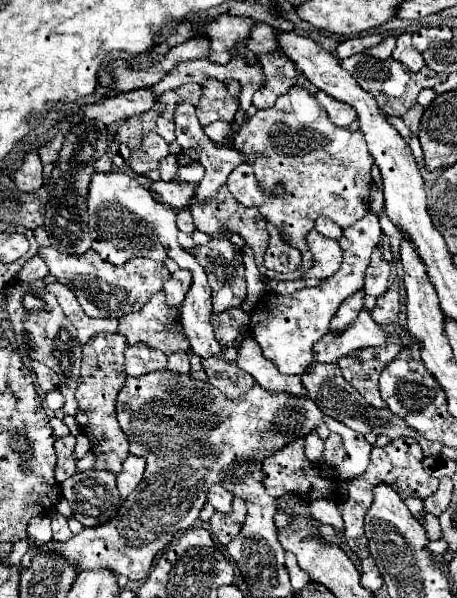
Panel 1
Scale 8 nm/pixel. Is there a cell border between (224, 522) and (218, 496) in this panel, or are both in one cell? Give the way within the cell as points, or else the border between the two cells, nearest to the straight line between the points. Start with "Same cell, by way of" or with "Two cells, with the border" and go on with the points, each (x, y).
Two cells, with the border (216, 511), (222, 513), (231, 513), (231, 510), (233, 510), (232, 503), (235, 497)

